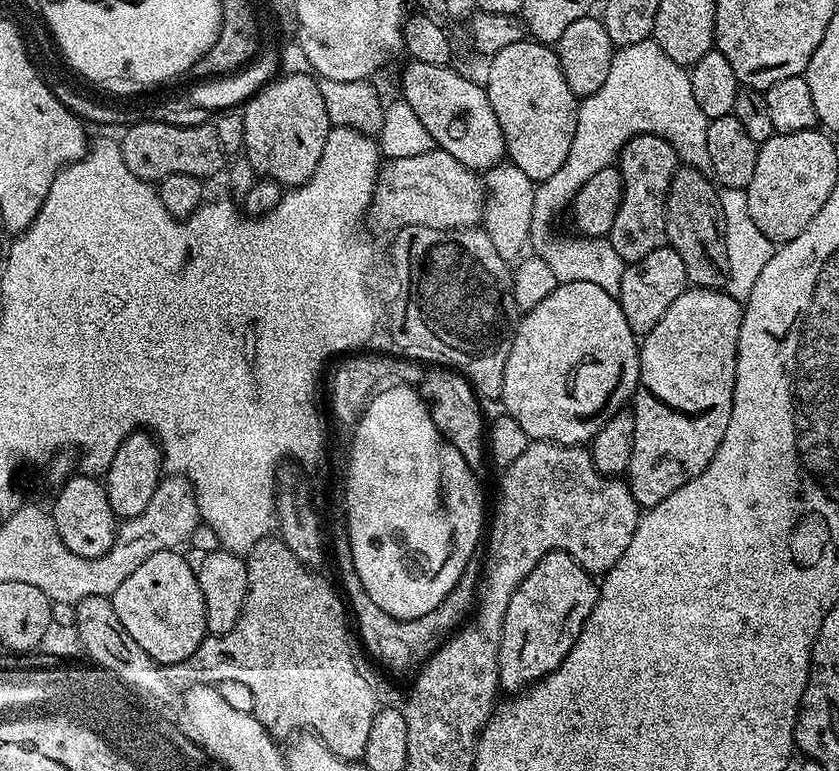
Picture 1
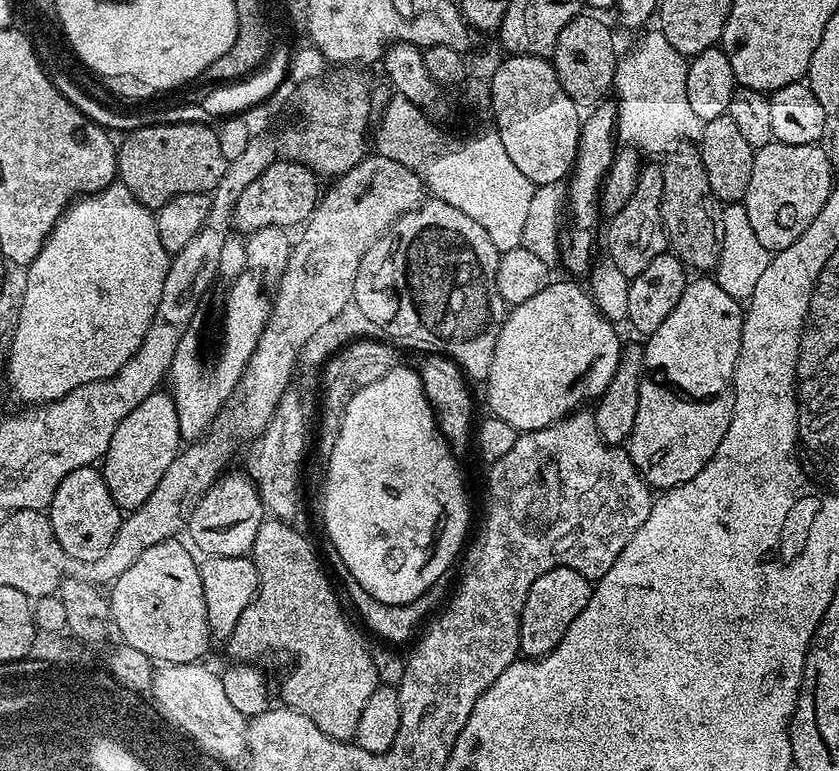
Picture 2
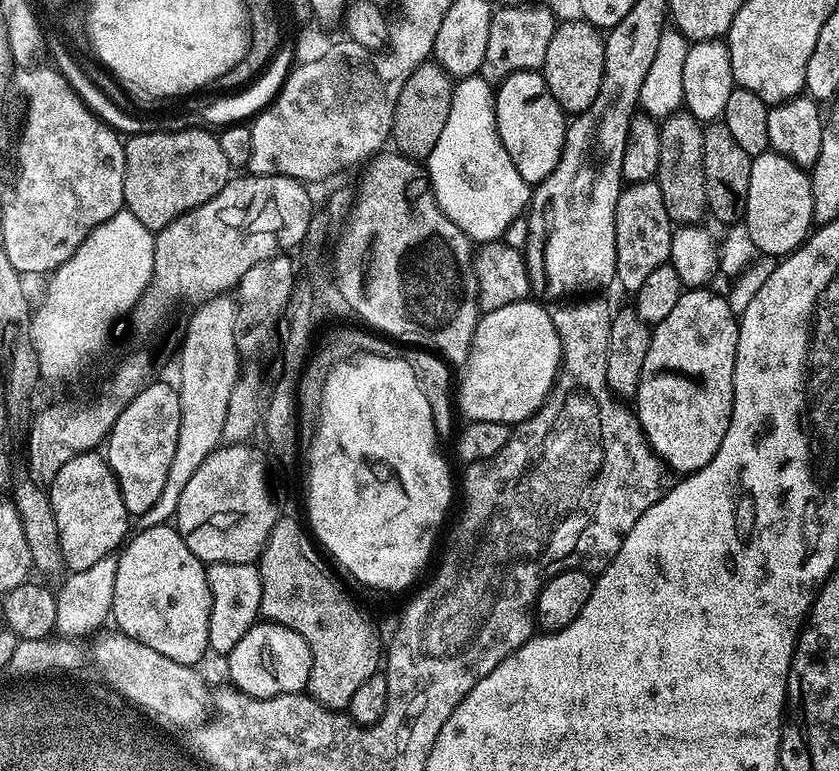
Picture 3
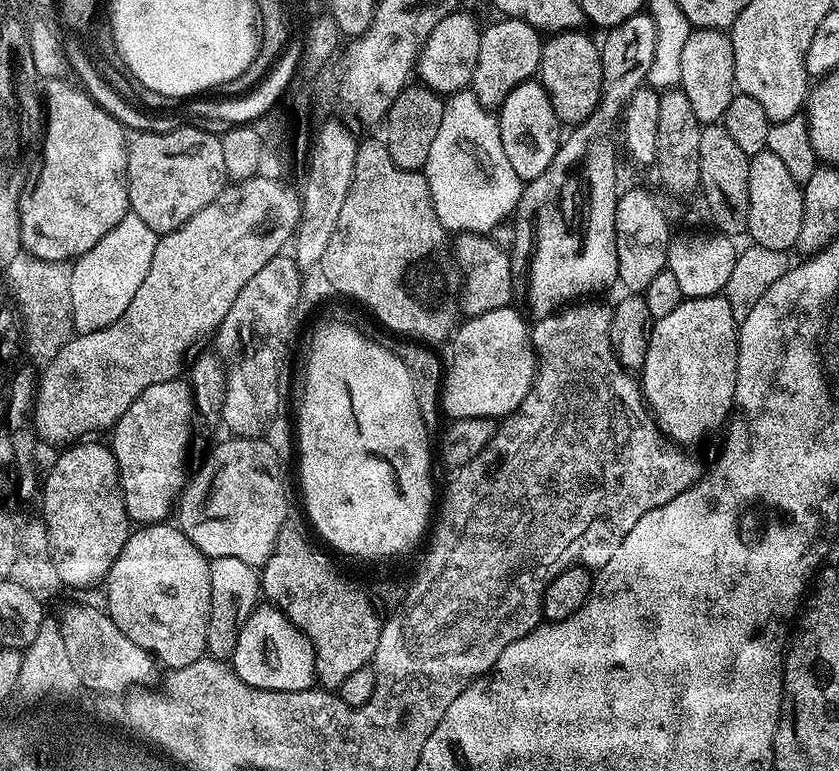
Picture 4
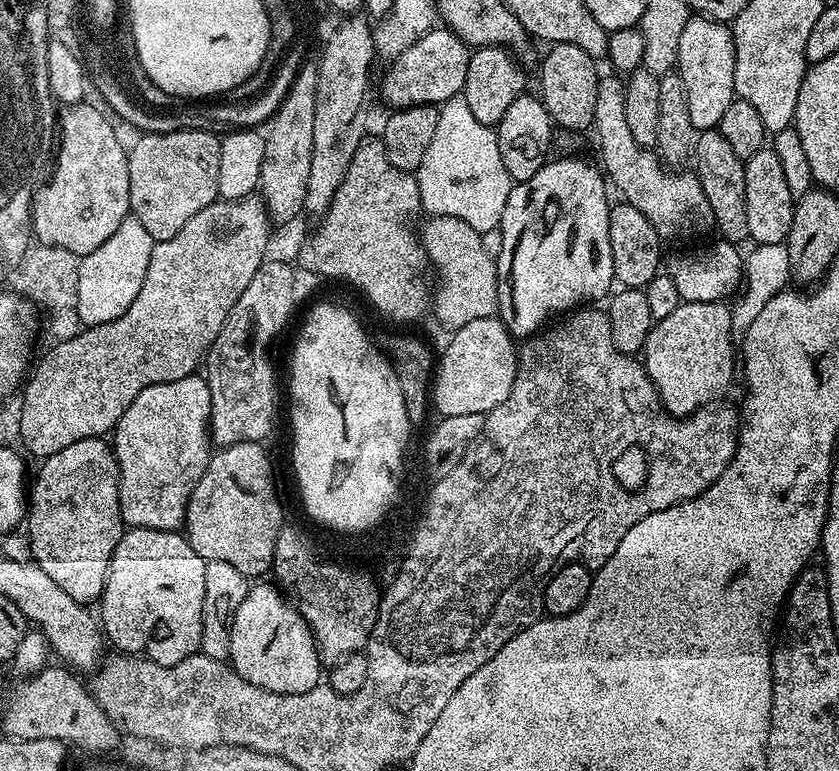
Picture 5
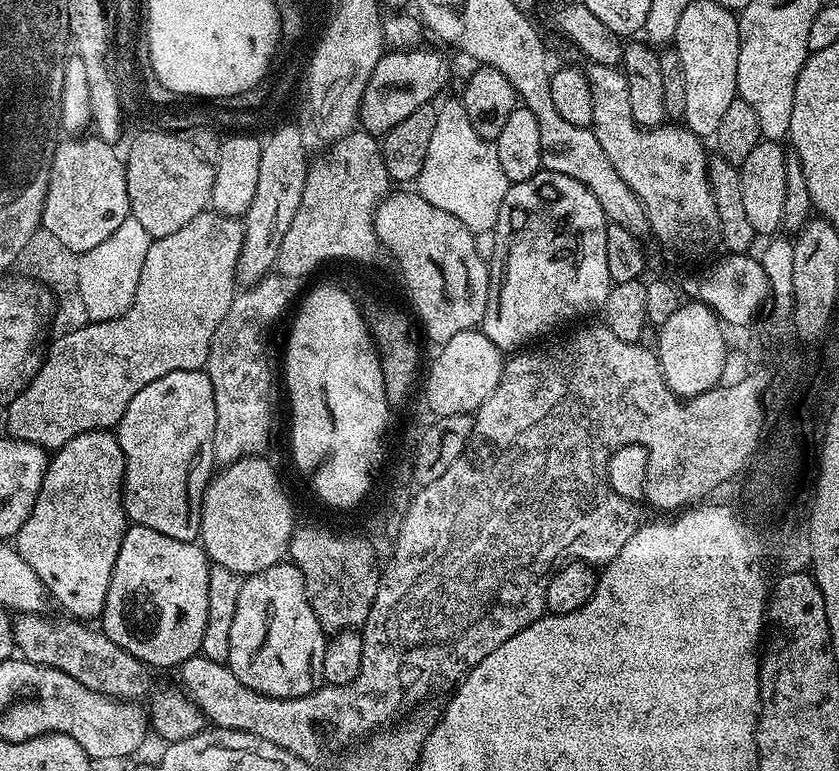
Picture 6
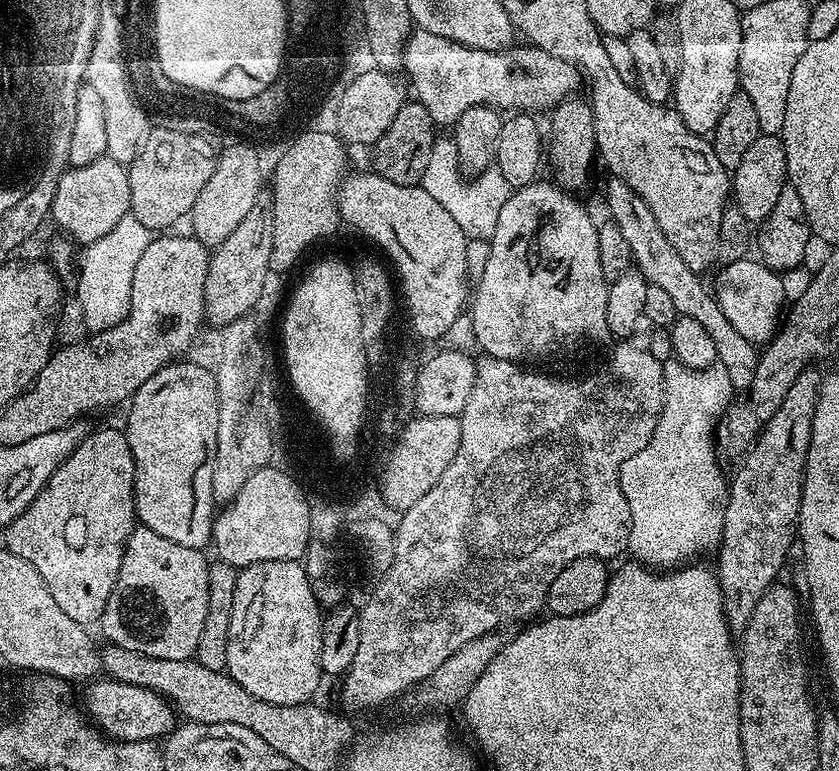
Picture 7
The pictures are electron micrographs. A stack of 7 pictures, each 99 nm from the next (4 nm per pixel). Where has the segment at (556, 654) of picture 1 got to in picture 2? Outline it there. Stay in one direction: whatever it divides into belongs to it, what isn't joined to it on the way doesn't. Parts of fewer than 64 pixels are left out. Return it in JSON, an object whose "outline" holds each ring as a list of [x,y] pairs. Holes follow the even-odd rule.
{"outline":[[[555,568],[534,586],[530,586],[530,594],[526,594],[526,606],[522,606],[520,615],[520,652],[525,657],[535,658],[553,652],[562,642],[566,630],[570,630],[570,622],[586,610],[592,597],[593,585],[588,577],[582,575],[578,568]]]}

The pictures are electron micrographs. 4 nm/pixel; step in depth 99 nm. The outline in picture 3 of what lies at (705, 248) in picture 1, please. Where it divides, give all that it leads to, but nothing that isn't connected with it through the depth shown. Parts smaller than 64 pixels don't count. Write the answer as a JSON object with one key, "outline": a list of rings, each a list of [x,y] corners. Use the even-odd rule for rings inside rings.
{"outline":[[[686,110],[673,113],[660,124],[662,150],[654,177],[666,202],[666,214],[673,225],[699,225],[708,212],[706,174],[704,173],[704,128]]]}

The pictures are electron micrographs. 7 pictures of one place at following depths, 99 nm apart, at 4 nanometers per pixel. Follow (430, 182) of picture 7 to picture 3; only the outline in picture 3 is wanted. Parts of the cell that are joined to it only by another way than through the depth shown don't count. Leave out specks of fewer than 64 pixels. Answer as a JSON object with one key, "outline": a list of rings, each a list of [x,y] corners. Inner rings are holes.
{"outline":[[[483,75],[455,81],[450,102],[450,118],[426,158],[426,171],[438,206],[474,242],[481,245],[499,241],[515,219],[525,215],[524,207],[533,189],[510,162],[496,125],[494,88]]]}

